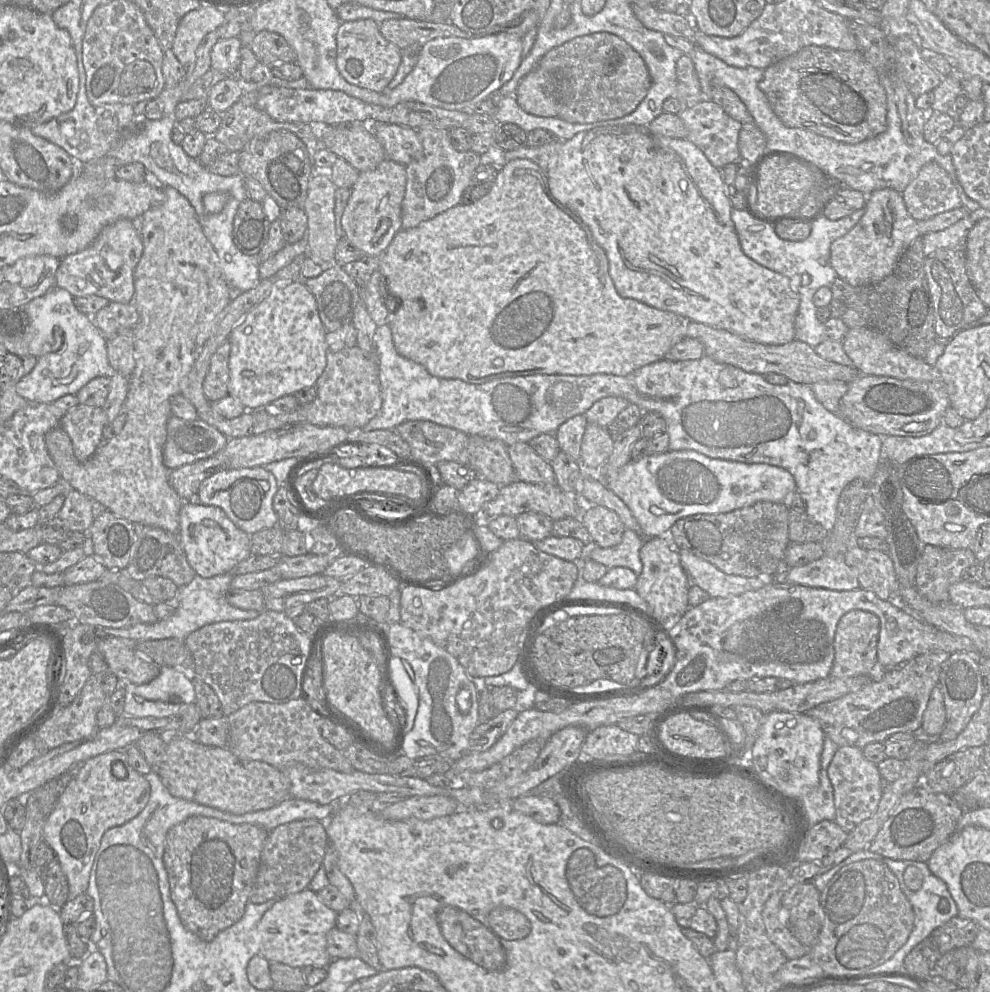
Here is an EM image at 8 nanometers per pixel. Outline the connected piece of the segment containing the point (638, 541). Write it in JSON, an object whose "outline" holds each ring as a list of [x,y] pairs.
{"outline":[[[626,528],[621,542],[615,546],[603,548],[594,542],[583,544],[582,560],[591,559],[605,565],[608,569],[626,567],[640,575],[643,569],[640,549],[644,542],[645,538]]]}

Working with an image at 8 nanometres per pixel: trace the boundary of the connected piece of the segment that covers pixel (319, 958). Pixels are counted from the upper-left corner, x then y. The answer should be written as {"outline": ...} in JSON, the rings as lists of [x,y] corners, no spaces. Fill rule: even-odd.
{"outline":[[[308,888],[276,900],[257,925],[261,937],[258,955],[269,962],[292,967],[327,968],[332,958],[327,951],[326,935],[335,928],[337,915],[337,912],[323,904],[316,892]]]}

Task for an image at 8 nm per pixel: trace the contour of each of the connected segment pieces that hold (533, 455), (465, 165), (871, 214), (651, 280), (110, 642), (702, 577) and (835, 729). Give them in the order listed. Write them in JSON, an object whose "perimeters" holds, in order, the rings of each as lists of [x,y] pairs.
{"perimeters":[[[[527,442],[508,446],[508,453],[518,480],[530,483],[556,484],[551,464],[538,455]]],[[[425,126],[419,128],[417,133],[424,155],[406,167],[406,190],[401,207],[402,229],[414,228],[460,204],[463,192],[471,184],[472,175],[481,160],[480,155],[471,150],[456,150],[451,144],[448,130]]],[[[883,188],[867,196],[865,213],[844,236],[834,240],[830,247],[830,263],[838,278],[852,286],[878,282],[895,269],[901,255],[920,236],[917,221],[908,213],[902,194]]],[[[646,125],[595,127],[581,131],[569,140],[560,141],[560,152],[554,160],[554,165],[546,171],[546,177],[552,195],[589,227],[595,241],[605,251],[609,262],[609,274],[620,296],[766,345],[787,344],[795,339],[795,318],[800,302],[798,294],[793,291],[786,276],[760,265],[743,252],[731,219],[732,204],[726,193],[721,171],[713,166],[702,150],[691,141],[653,135]]],[[[106,636],[97,644],[97,651],[106,661],[109,671],[124,685],[147,684],[160,673],[160,667],[150,660],[142,660],[135,650],[127,647],[120,638]]],[[[686,549],[677,550],[682,566],[687,575],[692,578],[693,584],[705,590],[711,597],[739,595],[775,583],[774,575],[744,577],[727,574]]],[[[932,652],[918,655],[900,667],[887,670],[879,682],[870,682],[858,691],[841,698],[821,703],[805,713],[820,723],[824,734],[838,747],[854,746],[863,748],[873,742],[884,742],[895,733],[911,733],[919,738],[923,715],[928,705],[931,692],[939,684],[942,665],[950,657],[948,652]]]]}

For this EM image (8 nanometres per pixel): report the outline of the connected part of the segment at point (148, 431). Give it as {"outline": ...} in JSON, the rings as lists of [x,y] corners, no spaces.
{"outline":[[[164,187],[164,201],[151,207],[140,217],[140,235],[143,253],[134,270],[134,306],[139,321],[133,328],[135,368],[128,382],[124,403],[125,425],[117,436],[103,441],[93,456],[84,463],[76,459],[71,439],[60,426],[46,433],[45,443],[59,472],[60,481],[65,483],[67,489],[78,491],[100,504],[106,511],[132,524],[154,526],[178,536],[179,513],[184,502],[170,486],[170,471],[163,463],[166,426],[172,416],[170,398],[180,393],[182,379],[192,369],[219,316],[231,302],[235,292],[225,280],[218,255],[206,238],[193,206],[176,189]]]}

